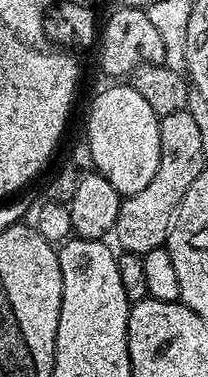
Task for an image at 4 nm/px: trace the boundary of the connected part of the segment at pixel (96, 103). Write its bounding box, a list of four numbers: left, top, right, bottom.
[86,84,160,196]

